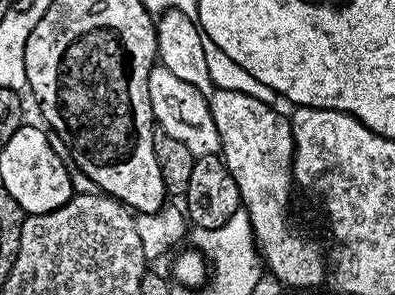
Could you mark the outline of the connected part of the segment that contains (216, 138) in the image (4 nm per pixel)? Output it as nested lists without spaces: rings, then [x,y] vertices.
[[[156,65],[148,73],[148,97],[152,105],[154,122],[181,141],[195,157],[200,155],[216,155],[221,152],[220,133],[216,133],[216,121],[212,121],[212,113],[208,109],[208,101],[188,81],[180,81],[176,73]]]

